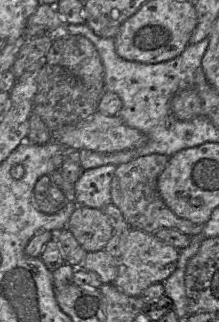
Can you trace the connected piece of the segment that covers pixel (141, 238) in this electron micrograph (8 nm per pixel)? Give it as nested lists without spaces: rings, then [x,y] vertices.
[[[130,228],[119,233],[121,255],[117,259],[118,275],[113,284],[128,296],[140,297],[152,284],[164,282],[176,269],[179,250],[151,233]]]

